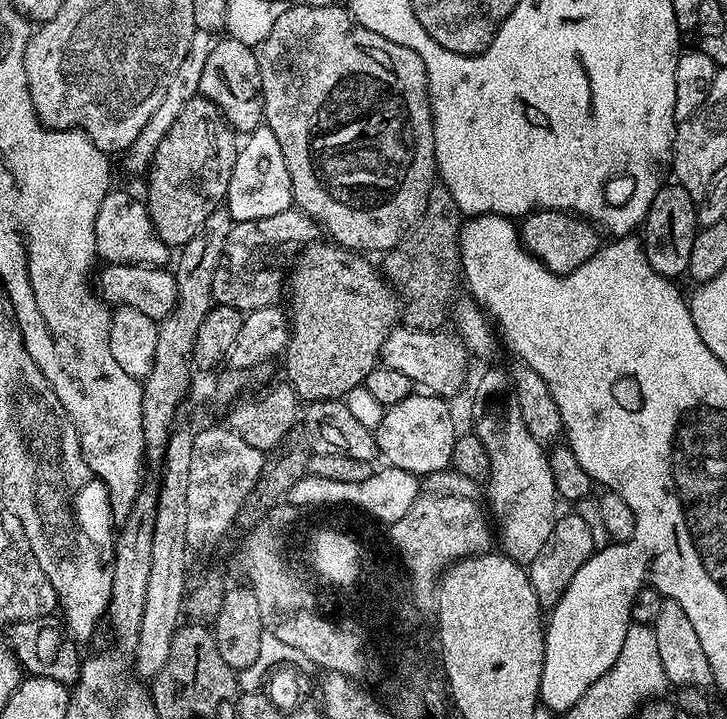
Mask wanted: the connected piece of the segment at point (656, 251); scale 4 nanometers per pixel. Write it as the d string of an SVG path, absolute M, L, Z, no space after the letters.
M675 182L665 183L654 198L654 202L650 205L650 210L646 214L646 218L642 225L642 243L644 253L650 262L650 266L654 266L654 270L658 274L669 278L677 278L676 276L684 276L690 266L690 254L694 250L694 238L698 231L696 222L696 210L698 204L690 198L690 194L682 187L681 184Z

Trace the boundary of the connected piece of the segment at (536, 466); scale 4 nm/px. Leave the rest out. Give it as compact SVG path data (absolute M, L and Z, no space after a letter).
M470 426L486 449L488 479L486 500L503 555L521 566L532 564L552 533L558 516L558 497L547 449L522 426Z

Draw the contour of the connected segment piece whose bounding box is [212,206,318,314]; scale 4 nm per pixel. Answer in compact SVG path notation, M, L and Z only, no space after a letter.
M292 206L273 217L233 223L214 270L213 301L234 307L243 314L275 305L280 300L280 284L272 267L287 269L317 239L316 230L318 232L316 220Z

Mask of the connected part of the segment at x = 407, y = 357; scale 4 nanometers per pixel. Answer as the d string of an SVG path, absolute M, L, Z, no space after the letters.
M397 326L388 331L388 336L382 342L379 363L406 374L413 385L420 387L421 384L424 387L421 389L427 390L431 395L452 398L468 376L468 360L470 361L468 349L464 347L460 337L451 331L427 332Z

